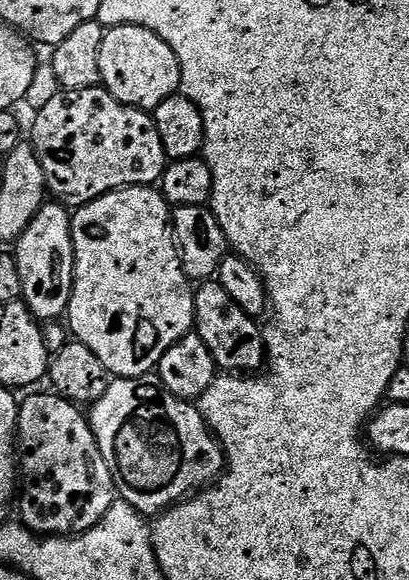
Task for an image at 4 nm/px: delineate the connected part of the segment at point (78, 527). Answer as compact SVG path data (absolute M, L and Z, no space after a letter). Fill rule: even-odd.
M47 391L48 393L36 393L33 397L28 397L19 402L18 416L16 418L16 436L18 438L18 469L22 474L22 493L24 489L24 498L19 498L18 509L20 505L19 520L32 530L33 533L41 535L79 535L88 529L93 529L94 526L106 515L106 511L110 511L112 502L117 496L116 484L112 481L110 475L110 467L106 467L106 459L102 459L102 451L98 447L98 443L94 439L94 431L91 425L88 424L88 418L73 402L66 397L61 397L55 392Z

